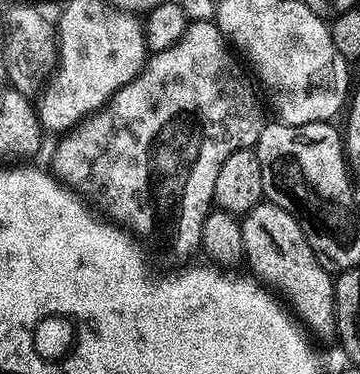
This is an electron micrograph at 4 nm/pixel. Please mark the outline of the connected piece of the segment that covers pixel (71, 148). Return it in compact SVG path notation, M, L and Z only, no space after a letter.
M199 20L200 22L189 21L184 34L172 47L164 51L153 53L144 63L144 69L130 84L126 84L110 101L105 103L100 110L89 114L84 121L77 123L71 130L63 135L64 138L56 146L52 154L52 166L50 170L56 178L68 188L75 192L80 198L87 200L93 207L108 206L107 217L113 223L127 228L137 239L149 238L160 250L173 254L176 258L188 258L195 250L199 251L202 246L202 228L206 216L214 206L214 184L218 184L218 172L222 172L222 164L226 164L226 156L230 156L239 150L251 150L256 145L262 128L266 125L264 118L264 106L256 95L257 87L253 79L244 75L240 67L241 59L234 53L233 47L227 38L224 37L215 21Z

